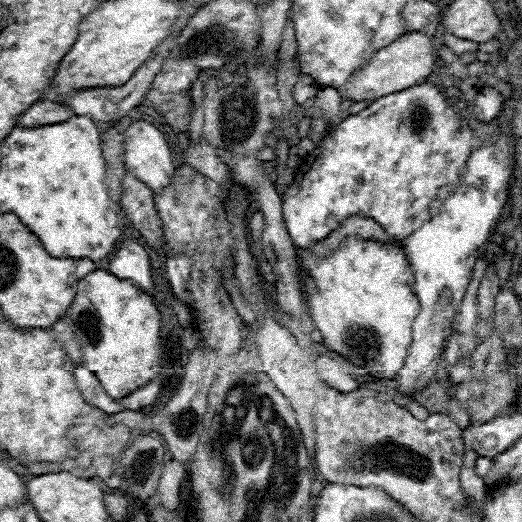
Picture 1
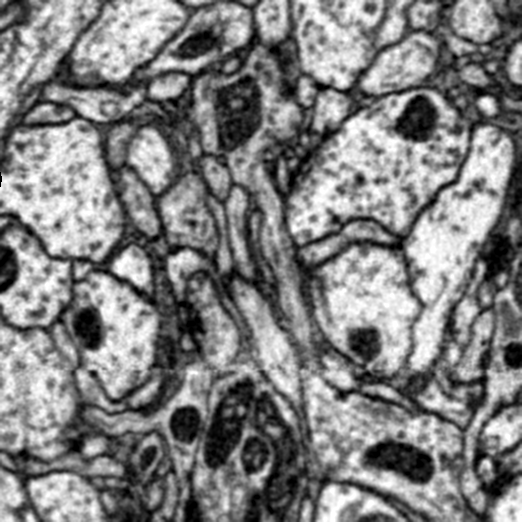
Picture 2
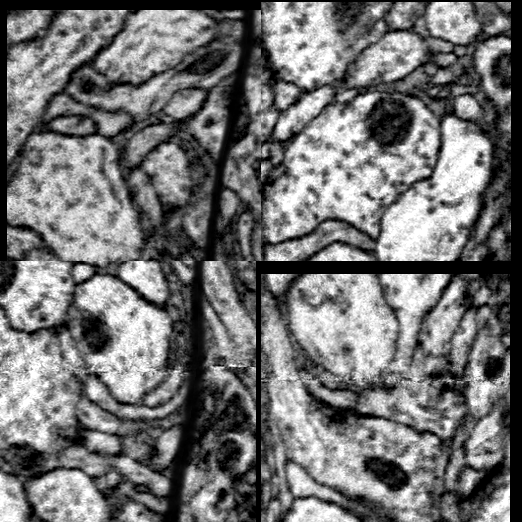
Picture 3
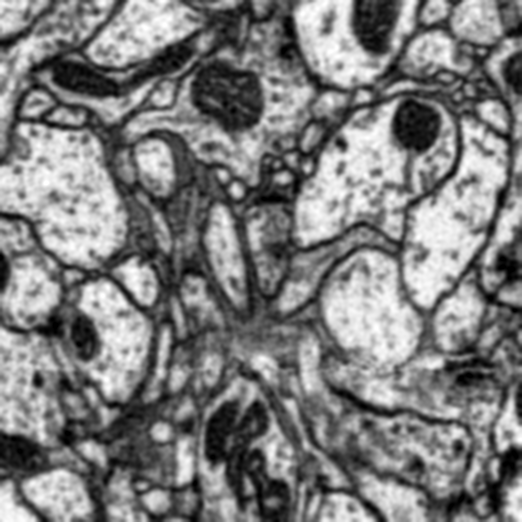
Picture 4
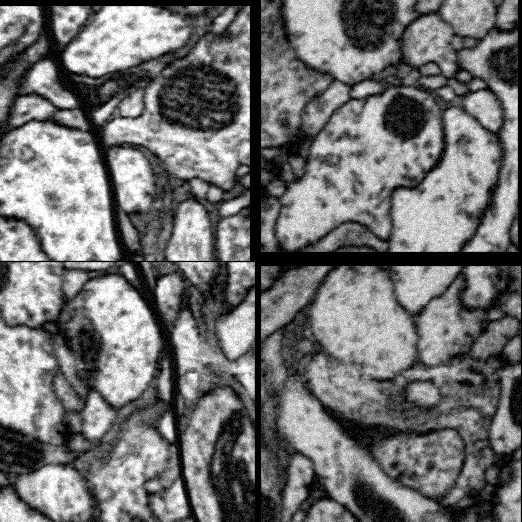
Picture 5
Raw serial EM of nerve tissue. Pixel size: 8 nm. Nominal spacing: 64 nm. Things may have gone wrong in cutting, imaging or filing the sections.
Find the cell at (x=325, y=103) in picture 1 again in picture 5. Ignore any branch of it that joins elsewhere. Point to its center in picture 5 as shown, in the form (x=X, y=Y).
(x=370, y=88)

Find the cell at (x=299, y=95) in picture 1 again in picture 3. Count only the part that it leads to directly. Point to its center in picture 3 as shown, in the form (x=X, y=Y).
(x=286, y=94)

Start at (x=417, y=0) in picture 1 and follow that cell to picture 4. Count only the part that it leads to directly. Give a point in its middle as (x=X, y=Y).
(x=436, y=9)

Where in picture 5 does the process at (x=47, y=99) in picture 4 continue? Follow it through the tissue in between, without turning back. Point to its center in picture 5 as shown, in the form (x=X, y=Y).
(x=26, y=108)

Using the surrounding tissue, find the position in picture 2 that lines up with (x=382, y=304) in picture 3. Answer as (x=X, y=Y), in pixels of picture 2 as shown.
(x=405, y=293)

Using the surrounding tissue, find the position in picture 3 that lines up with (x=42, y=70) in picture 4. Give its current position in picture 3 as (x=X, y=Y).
(x=58, y=81)

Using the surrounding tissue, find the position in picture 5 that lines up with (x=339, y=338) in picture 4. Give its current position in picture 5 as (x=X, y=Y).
(x=327, y=345)

